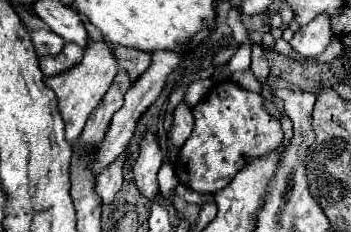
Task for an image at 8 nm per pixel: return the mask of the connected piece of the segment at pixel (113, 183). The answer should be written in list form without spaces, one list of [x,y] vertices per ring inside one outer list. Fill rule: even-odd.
[[[128,150],[122,152],[122,156],[118,156],[118,160],[114,160],[114,164],[110,164],[110,168],[96,174],[96,192],[100,194],[104,204],[110,204],[122,186],[122,166],[124,166],[126,154],[128,154]]]

